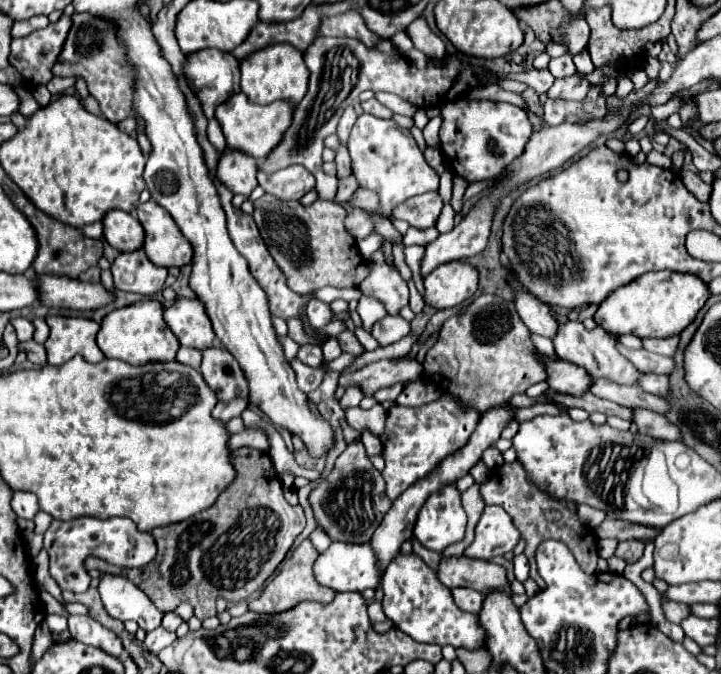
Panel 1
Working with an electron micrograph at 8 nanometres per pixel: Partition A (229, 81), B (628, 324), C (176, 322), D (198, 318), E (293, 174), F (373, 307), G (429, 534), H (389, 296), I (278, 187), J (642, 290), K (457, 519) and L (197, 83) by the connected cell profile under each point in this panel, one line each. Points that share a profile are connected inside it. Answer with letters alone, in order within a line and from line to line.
A L
B J
C D
E I
F
G K
H

